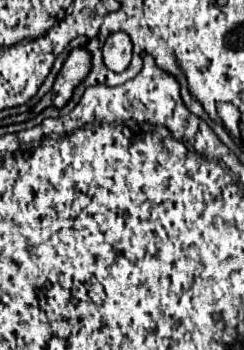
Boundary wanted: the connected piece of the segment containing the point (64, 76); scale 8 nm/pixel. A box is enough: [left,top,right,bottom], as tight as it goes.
[34,49,90,111]

